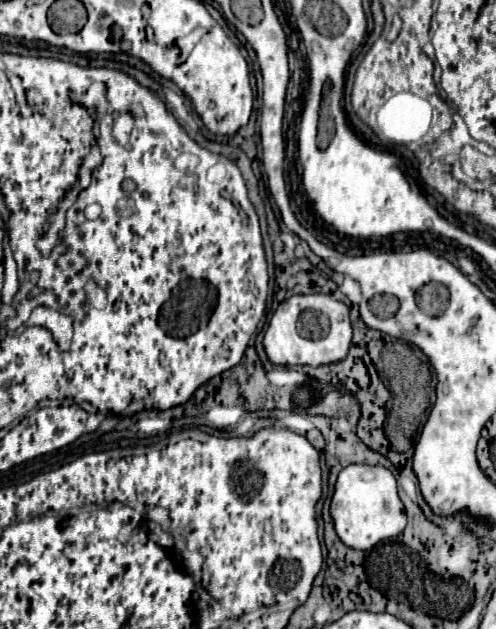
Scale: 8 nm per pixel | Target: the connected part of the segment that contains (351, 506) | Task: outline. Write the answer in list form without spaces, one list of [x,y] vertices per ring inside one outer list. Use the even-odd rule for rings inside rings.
[[[351,464],[339,472],[329,514],[341,542],[353,550],[369,550],[379,540],[393,538],[405,528],[405,508],[397,496],[395,476],[383,466]]]

